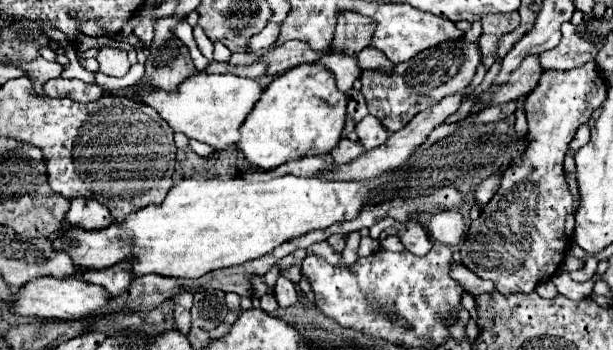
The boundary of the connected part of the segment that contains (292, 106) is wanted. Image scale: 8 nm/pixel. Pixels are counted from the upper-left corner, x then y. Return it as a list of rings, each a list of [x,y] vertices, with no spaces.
[[[310,63],[310,65],[298,65],[282,75],[278,75],[262,93],[260,101],[254,105],[252,113],[246,117],[246,121],[240,127],[240,141],[236,147],[244,153],[246,161],[262,171],[276,169],[292,159],[312,157],[312,155],[328,155],[338,141],[342,139],[346,119],[346,95],[336,89],[334,75],[322,65]]]

